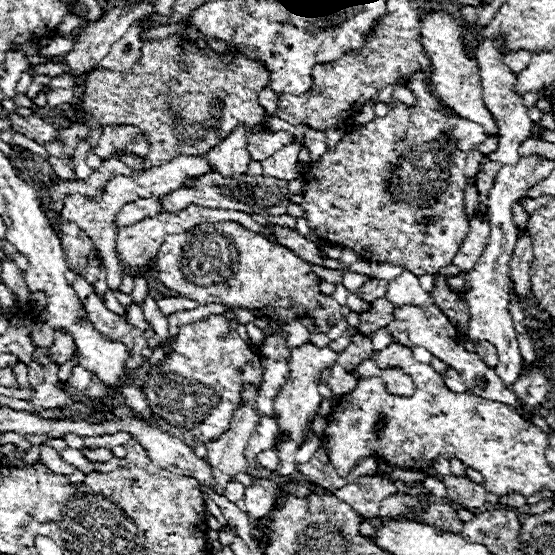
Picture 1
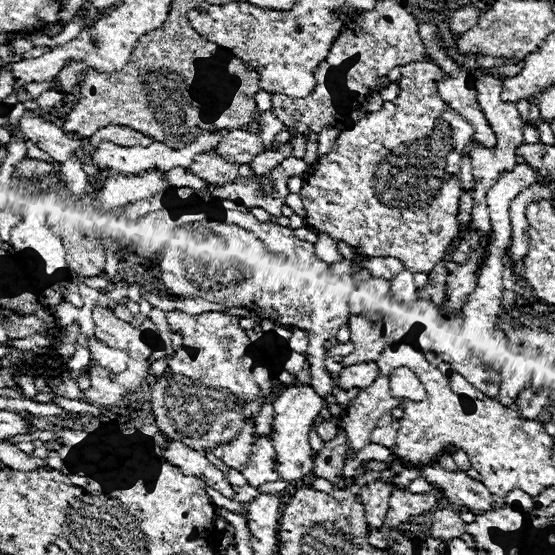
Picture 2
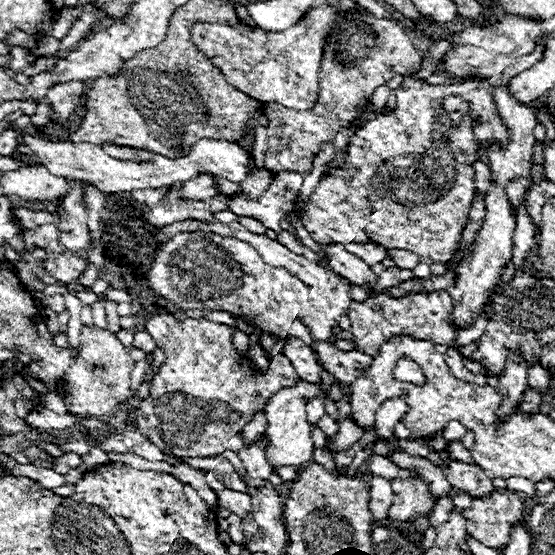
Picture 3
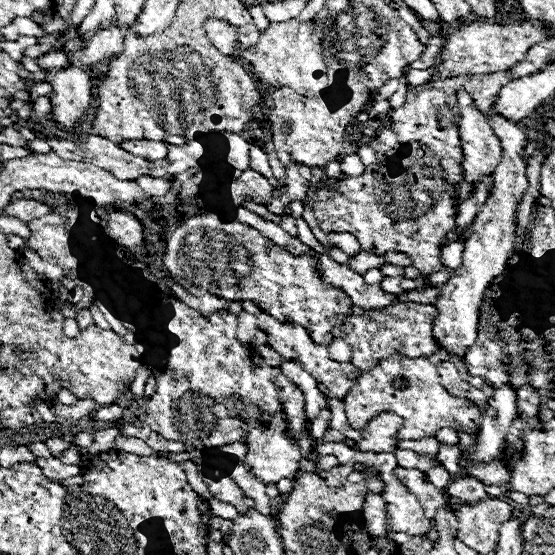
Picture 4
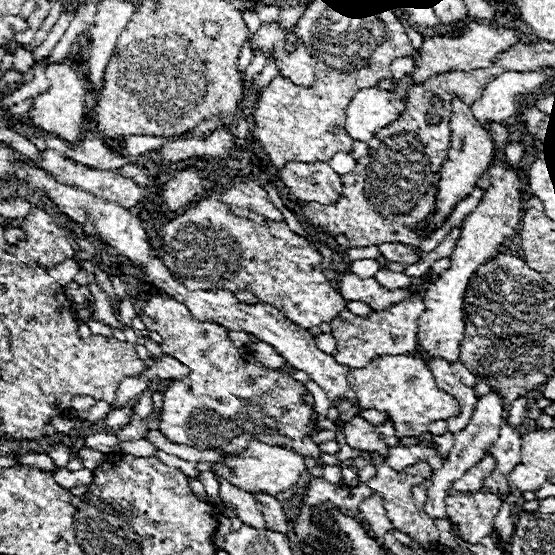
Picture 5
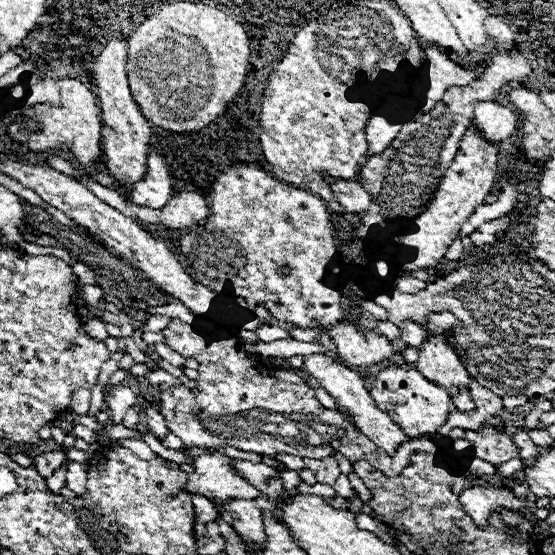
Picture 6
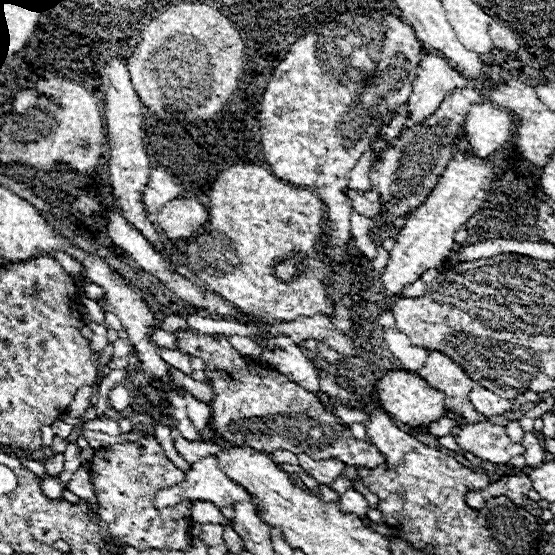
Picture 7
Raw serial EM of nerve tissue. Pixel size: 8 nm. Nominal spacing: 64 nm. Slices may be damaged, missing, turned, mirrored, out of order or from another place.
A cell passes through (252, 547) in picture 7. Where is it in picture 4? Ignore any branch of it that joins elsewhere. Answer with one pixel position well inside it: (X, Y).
(224, 488)

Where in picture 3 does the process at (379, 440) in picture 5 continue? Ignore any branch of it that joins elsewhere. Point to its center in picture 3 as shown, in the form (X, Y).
(393, 411)

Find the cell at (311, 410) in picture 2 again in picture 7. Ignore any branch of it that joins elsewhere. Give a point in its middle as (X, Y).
(204, 481)

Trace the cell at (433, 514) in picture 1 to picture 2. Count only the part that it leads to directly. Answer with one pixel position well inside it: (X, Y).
(446, 523)

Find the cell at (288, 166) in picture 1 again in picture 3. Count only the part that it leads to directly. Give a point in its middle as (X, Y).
(258, 183)

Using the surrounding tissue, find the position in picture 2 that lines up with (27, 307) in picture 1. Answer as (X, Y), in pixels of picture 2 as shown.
(33, 309)

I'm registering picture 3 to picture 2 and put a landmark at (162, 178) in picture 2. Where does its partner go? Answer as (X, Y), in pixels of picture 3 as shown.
(160, 191)

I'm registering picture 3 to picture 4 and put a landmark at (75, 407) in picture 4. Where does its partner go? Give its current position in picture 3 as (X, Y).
(67, 418)

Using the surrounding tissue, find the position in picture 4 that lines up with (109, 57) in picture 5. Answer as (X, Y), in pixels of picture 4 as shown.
(118, 62)

